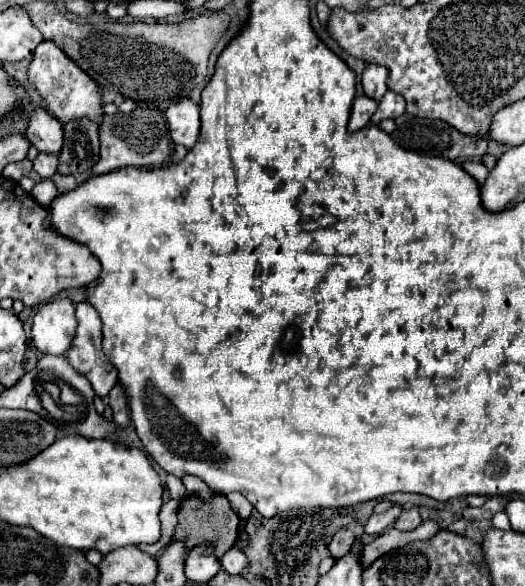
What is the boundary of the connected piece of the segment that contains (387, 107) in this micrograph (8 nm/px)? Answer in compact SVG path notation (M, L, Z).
M386 91L386 95L380 101L378 111L372 115L372 123L376 125L382 119L396 119L396 117L400 117L404 113L404 109L406 109L404 97L394 93L394 91Z

